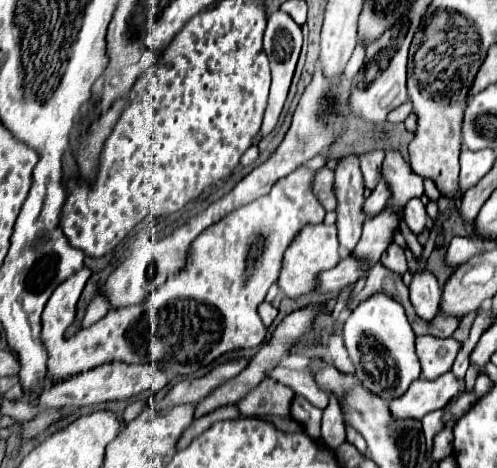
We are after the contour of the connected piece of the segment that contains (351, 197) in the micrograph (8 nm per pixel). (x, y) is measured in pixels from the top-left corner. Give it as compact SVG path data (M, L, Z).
M348 156L342 158L336 168L336 198L338 198L338 242L344 252L352 254L354 246L360 240L362 224L366 220L364 214L364 182L358 158Z

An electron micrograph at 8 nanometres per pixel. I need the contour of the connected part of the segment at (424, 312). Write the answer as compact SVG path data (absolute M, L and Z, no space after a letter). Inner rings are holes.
M422 272L422 274L414 274L412 278L412 284L410 284L410 302L416 310L416 314L430 322L438 310L440 310L440 296L442 296L442 290L436 282L436 278L432 276L432 272Z

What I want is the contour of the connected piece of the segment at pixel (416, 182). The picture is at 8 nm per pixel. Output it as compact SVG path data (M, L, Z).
M396 150L386 154L382 164L382 178L390 182L390 190L392 190L392 198L388 206L406 206L408 200L422 198L424 194L422 178L418 178L416 174L410 174L408 162L404 162L400 152Z

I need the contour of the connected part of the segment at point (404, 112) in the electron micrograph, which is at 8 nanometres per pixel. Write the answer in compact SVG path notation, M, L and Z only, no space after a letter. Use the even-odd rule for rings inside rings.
M408 99L406 103L391 111L387 116L387 121L391 123L400 123L409 116L413 107L411 101Z

